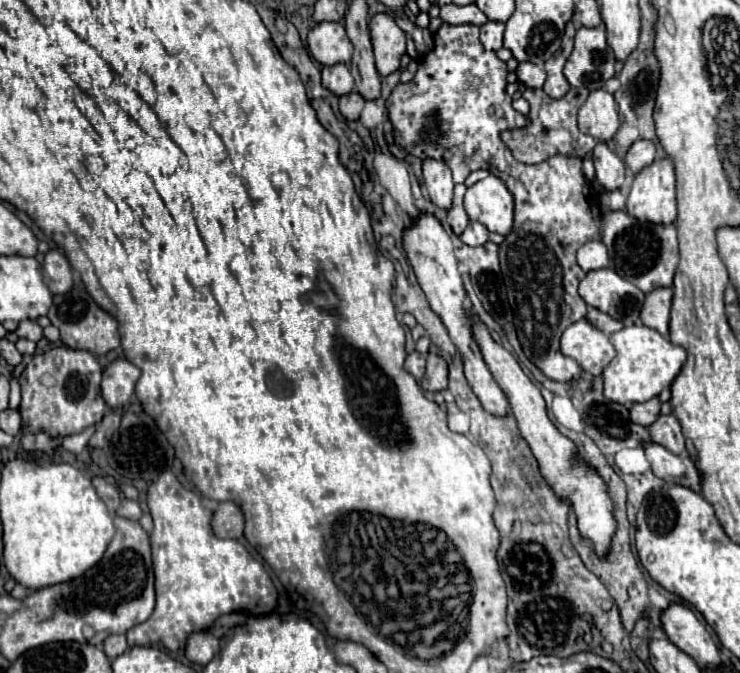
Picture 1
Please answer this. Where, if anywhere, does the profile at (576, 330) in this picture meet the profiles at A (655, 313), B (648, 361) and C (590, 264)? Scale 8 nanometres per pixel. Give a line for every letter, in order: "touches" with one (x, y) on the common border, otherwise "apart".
A: apart
B: touches (612, 358)
C: apart

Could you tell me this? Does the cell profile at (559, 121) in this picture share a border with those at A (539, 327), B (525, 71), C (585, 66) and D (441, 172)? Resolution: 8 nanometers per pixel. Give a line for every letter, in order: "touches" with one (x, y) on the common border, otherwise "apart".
A: touches (523, 161)
B: touches (532, 88)
C: touches (581, 86)
D: apart

